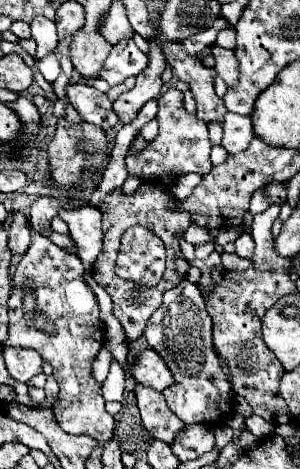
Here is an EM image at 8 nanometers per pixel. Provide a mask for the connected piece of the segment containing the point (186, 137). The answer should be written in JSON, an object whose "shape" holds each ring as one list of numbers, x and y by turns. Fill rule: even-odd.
{"shape":[[170,88,158,98,158,124,160,124,160,134,154,138,154,142,140,154,128,154,126,156,126,166,130,176,138,176,146,182,158,182,166,174,180,176,188,172,196,172,206,176,212,170,210,162,210,138,208,138,208,128,204,120,198,120,196,114,186,112,184,108,184,96,180,90]]}

